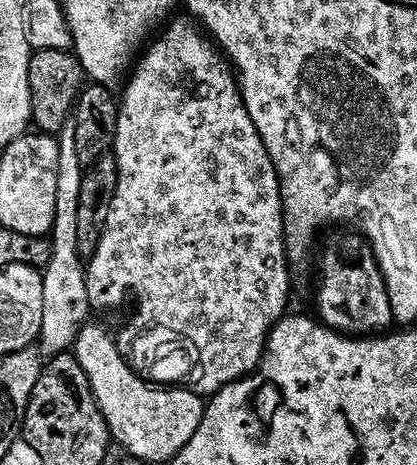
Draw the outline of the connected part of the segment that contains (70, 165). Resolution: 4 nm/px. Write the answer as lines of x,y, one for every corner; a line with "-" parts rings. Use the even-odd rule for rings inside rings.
67,122
56,136
58,141
58,169
56,170
56,214
50,227
50,257
42,273
42,330
40,348
43,353
65,352
78,337
78,330
91,315
84,257
76,250
76,206
80,202
80,182
84,165
76,158
76,138
73,123

